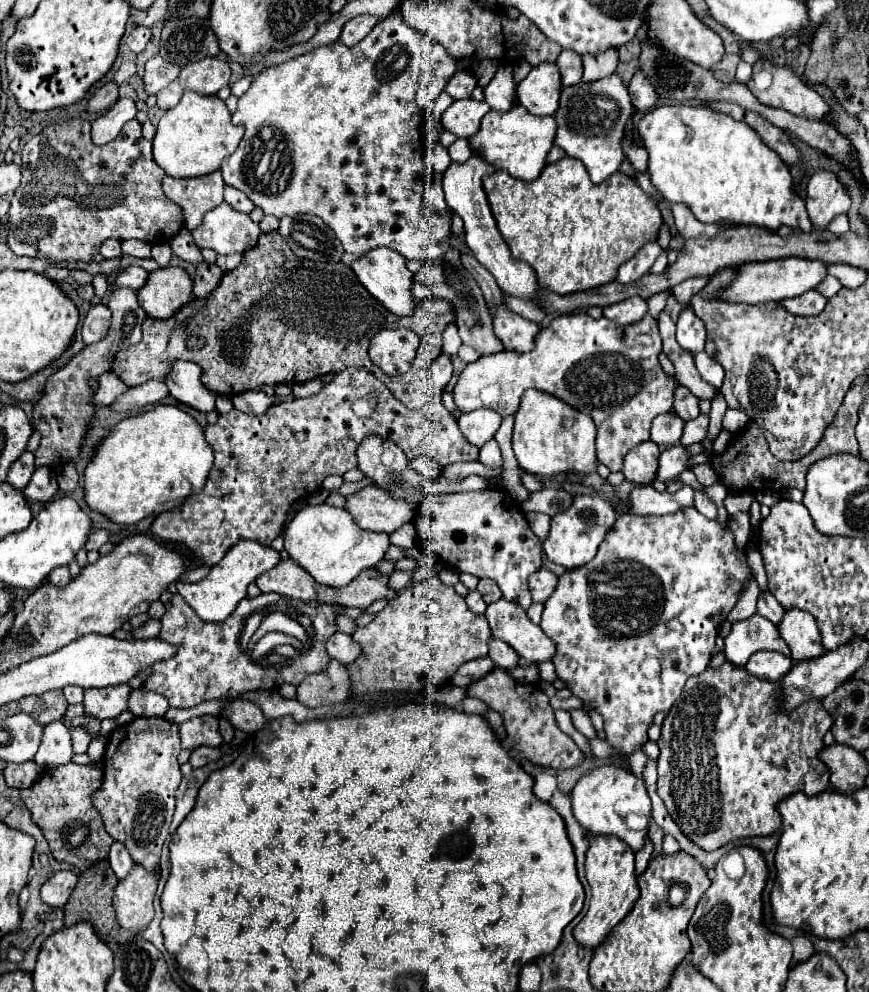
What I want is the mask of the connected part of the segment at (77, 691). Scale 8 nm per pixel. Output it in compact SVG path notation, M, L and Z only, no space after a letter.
M70 685L70 687L64 687L64 697L66 701L72 705L72 703L82 703L82 695L84 695L84 689L82 687L76 687L76 685Z

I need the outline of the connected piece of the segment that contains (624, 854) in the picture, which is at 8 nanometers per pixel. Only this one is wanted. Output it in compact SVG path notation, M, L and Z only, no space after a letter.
M592 837L590 849L586 851L586 879L592 889L592 899L584 919L574 927L574 937L584 947L594 949L606 939L612 927L630 913L640 895L634 873L634 849L624 841L618 841L618 837Z

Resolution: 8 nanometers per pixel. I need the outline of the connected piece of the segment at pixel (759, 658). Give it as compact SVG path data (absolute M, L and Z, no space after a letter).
M758 651L746 663L746 671L764 681L780 681L790 669L792 661L786 655L774 651Z

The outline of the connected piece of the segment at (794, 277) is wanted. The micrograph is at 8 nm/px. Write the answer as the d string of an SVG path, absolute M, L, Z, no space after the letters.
M786 257L776 261L764 261L764 263L746 263L738 267L738 277L732 281L730 289L722 295L724 299L732 303L766 303L766 301L784 301L798 297L810 289L816 289L824 277L828 275L828 269L822 261L812 259L800 259L800 257Z

